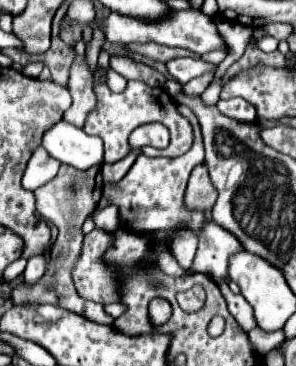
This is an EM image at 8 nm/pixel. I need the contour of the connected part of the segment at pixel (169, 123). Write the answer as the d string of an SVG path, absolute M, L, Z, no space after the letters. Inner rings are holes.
M130 80L122 94L114 94L106 84L96 86L94 92L98 96L98 104L96 104L94 112L90 112L90 116L84 124L84 132L90 134L90 136L102 138L102 142L108 142L108 148L104 148L104 162L118 162L124 156L128 156L132 152L132 146L128 142L132 130L136 130L138 126L148 124L148 122L160 122L160 124L166 126L170 130L170 144L164 150L144 146L142 154L150 157L176 158L176 156L182 156L184 152L190 150L190 146L192 146L192 124L176 112L176 106L161 106L160 102L164 104L166 100L172 100L170 94L164 88L150 88L144 82ZM128 128L130 128L130 134L124 134L124 132L128 132Z

